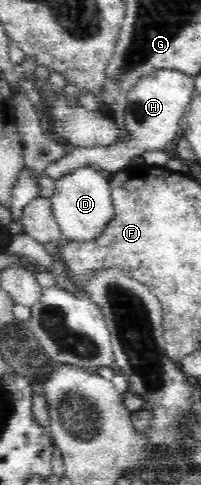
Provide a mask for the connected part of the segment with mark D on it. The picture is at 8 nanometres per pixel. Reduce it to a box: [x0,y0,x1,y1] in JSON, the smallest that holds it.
[51,166,115,245]

